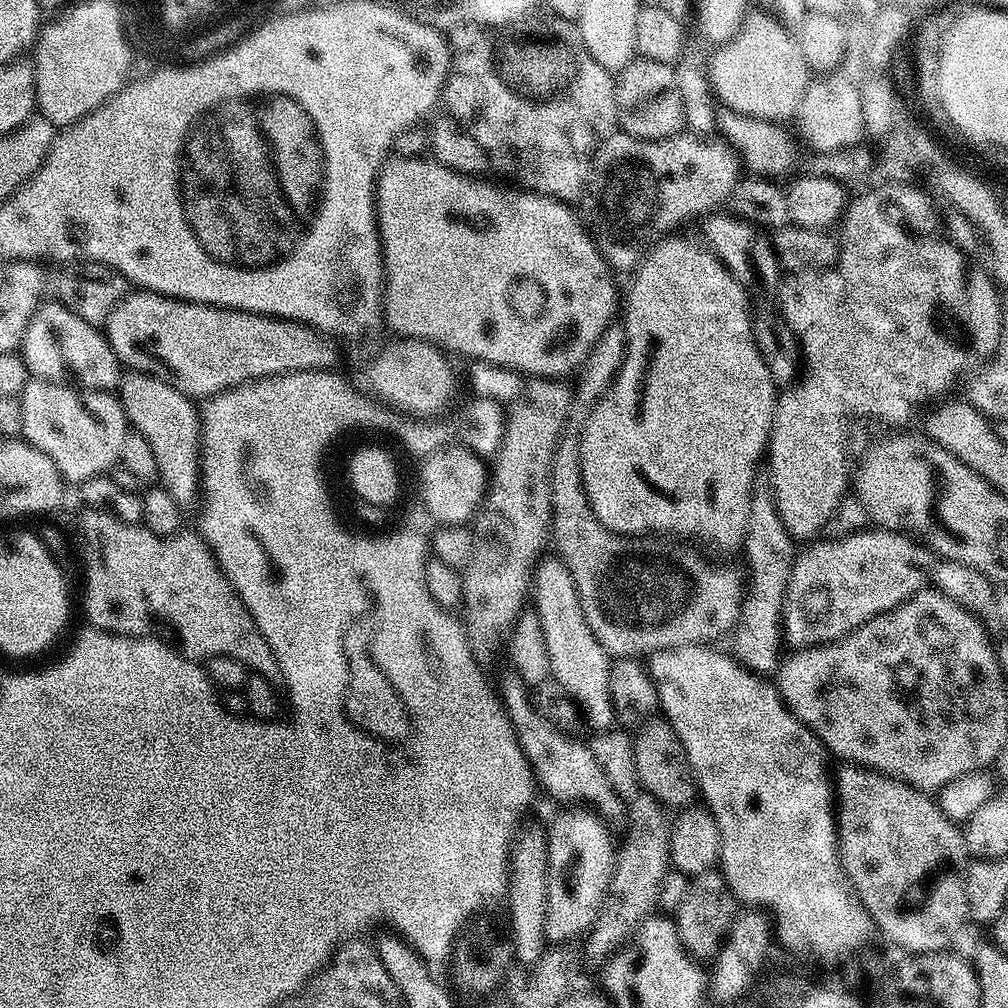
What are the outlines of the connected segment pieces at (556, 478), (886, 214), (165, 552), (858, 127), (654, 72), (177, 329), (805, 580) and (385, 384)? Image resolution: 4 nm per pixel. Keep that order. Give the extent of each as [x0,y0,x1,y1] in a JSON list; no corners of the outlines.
[[550,430,745,658],[766,182,1001,542],[80,508,282,685],[792,72,863,152],[614,58,685,140],[102,290,340,398],[782,526,934,650],[363,338,456,418]]

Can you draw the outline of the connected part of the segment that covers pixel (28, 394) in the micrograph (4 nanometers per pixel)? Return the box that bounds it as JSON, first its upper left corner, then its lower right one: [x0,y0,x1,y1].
[19,378,130,485]

